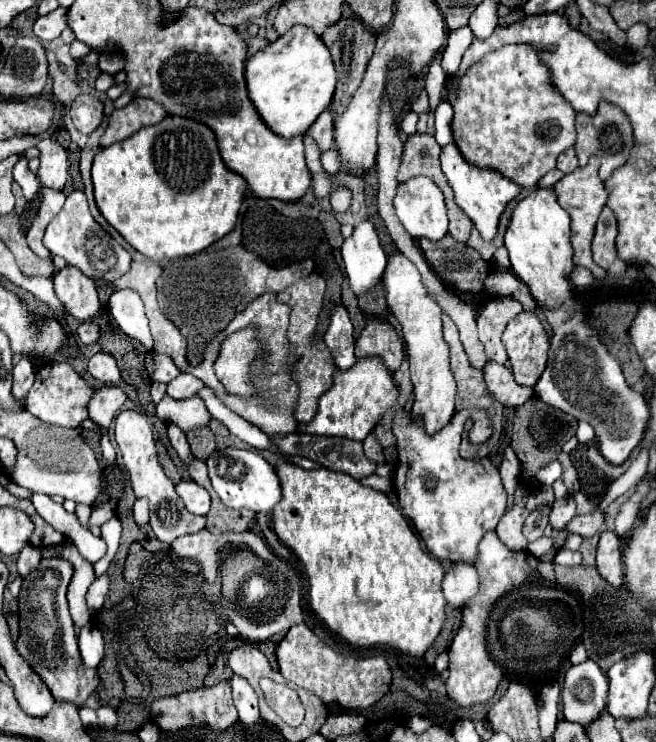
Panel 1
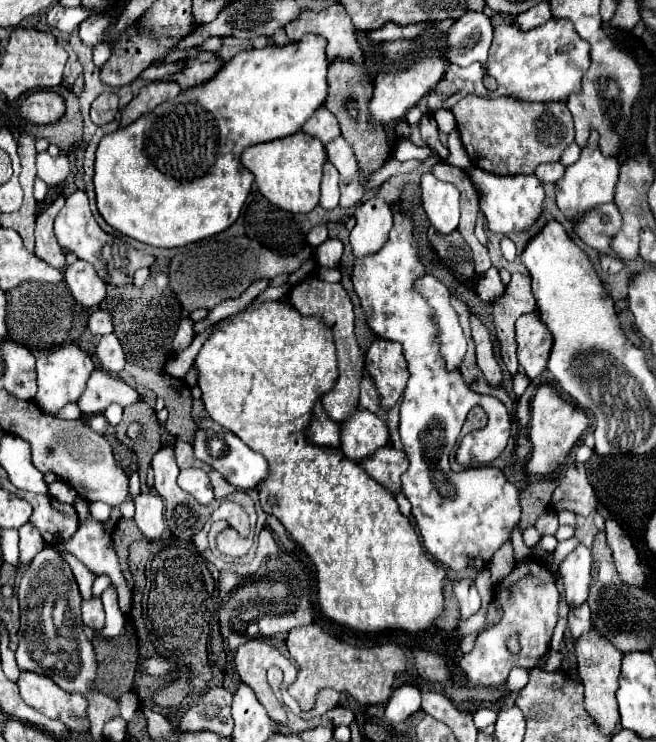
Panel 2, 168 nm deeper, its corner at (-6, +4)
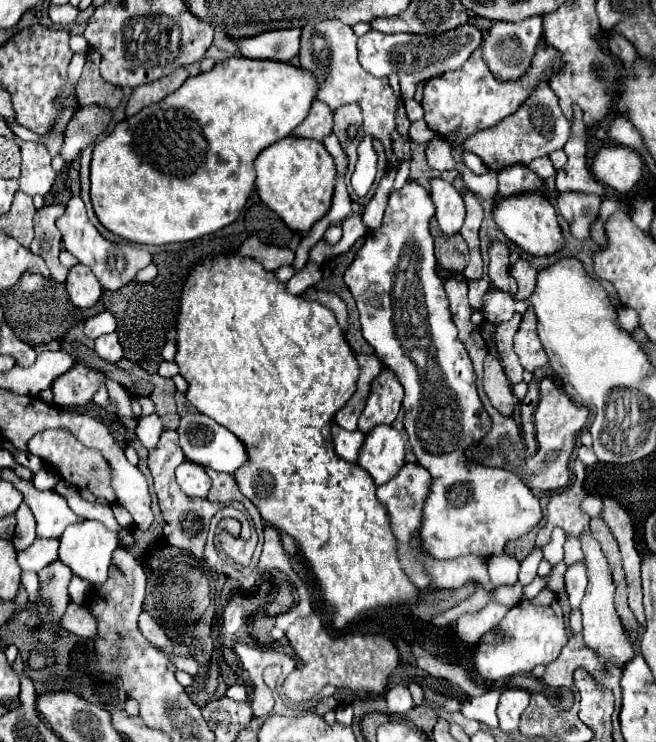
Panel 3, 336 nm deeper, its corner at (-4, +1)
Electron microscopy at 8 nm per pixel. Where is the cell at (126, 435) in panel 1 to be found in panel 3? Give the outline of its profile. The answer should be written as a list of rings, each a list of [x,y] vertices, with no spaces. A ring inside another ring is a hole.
[[[164,429],[158,441],[158,447],[150,451],[148,455],[148,469],[150,475],[154,479],[154,489],[160,501],[160,509],[166,521],[164,527],[164,537],[170,545],[184,549],[192,555],[196,555],[198,559],[204,559],[204,545],[206,545],[206,537],[208,537],[208,525],[210,519],[222,509],[222,505],[218,503],[210,503],[208,499],[196,499],[196,497],[188,497],[178,489],[176,477],[174,477],[174,469],[184,461],[184,453],[178,445],[178,433],[172,429]]]

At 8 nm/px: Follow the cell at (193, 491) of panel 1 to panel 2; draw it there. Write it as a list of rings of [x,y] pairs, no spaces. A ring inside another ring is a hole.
[[[190,468],[186,472],[180,472],[178,476],[178,486],[184,488],[188,494],[192,494],[200,504],[210,504],[214,500],[212,486],[208,480],[208,474],[204,470]]]

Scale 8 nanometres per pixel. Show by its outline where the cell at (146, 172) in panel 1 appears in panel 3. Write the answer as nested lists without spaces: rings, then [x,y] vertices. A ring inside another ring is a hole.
[[[246,57],[218,61],[212,71],[186,79],[172,95],[124,119],[108,137],[94,145],[90,197],[98,221],[114,235],[144,245],[184,243],[230,225],[238,219],[254,189],[254,159],[262,149],[288,137],[304,121],[316,99],[316,87],[316,77],[302,67]]]

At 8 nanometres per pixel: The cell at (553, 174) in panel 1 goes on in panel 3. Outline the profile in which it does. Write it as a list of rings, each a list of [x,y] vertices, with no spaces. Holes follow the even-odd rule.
[[[540,157],[540,159],[534,159],[530,165],[528,165],[532,171],[536,171],[540,177],[550,177],[550,175],[554,175],[556,171],[554,171],[554,167],[552,167],[552,163],[550,163],[550,159],[548,157]]]

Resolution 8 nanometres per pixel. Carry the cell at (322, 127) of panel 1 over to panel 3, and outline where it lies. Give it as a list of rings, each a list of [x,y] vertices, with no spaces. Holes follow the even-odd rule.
[[[314,101],[306,119],[292,131],[292,137],[322,141],[330,133],[332,133],[332,111],[324,103]]]

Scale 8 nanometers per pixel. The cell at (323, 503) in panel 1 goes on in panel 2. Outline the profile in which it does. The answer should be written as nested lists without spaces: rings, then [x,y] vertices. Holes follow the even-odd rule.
[[[266,302],[254,310],[242,308],[236,316],[232,316],[232,320],[216,330],[210,340],[202,346],[202,350],[196,356],[194,366],[198,368],[198,386],[202,390],[202,400],[206,404],[206,410],[210,414],[210,418],[214,422],[218,422],[222,428],[226,428],[228,432],[236,434],[238,438],[242,438],[252,450],[260,452],[268,464],[270,464],[270,478],[258,486],[258,494],[260,494],[260,504],[262,510],[266,514],[274,514],[282,526],[288,530],[288,534],[292,536],[294,542],[298,542],[306,554],[310,556],[310,560],[316,566],[318,572],[318,604],[322,608],[322,612],[342,624],[348,626],[352,630],[364,632],[364,634],[378,634],[378,632],[386,632],[386,630],[402,630],[402,632],[410,632],[410,634],[418,634],[428,630],[442,614],[444,610],[444,584],[446,584],[446,568],[438,566],[426,552],[424,546],[412,526],[412,522],[400,512],[394,496],[390,492],[386,492],[386,488],[382,488],[382,484],[378,484],[374,478],[370,478],[358,464],[354,464],[354,460],[346,460],[346,456],[342,456],[342,452],[338,448],[326,448],[326,446],[314,446],[308,444],[308,440],[304,438],[304,430],[310,422],[310,412],[312,412],[312,404],[316,398],[320,398],[324,392],[328,392],[338,376],[338,366],[336,366],[336,352],[334,352],[334,340],[330,330],[316,318],[308,318],[302,316],[296,308],[288,308],[286,304],[278,304],[278,302]]]

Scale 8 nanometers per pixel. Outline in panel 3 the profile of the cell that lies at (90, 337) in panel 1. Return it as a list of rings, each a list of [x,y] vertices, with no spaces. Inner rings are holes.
[[[102,311],[102,313],[98,313],[98,315],[94,315],[94,317],[90,317],[90,319],[86,321],[84,333],[86,333],[86,337],[96,339],[96,337],[100,337],[100,335],[112,333],[114,329],[116,329],[116,319],[114,319],[114,315],[108,313],[108,311]]]

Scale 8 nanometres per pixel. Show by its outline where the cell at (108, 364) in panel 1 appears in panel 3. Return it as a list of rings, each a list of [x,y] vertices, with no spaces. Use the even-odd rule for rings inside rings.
[[[116,333],[98,337],[94,349],[96,349],[96,353],[98,353],[102,359],[106,359],[106,361],[110,361],[110,363],[116,363],[116,361],[122,359],[122,347],[120,347],[120,343],[118,343]]]

